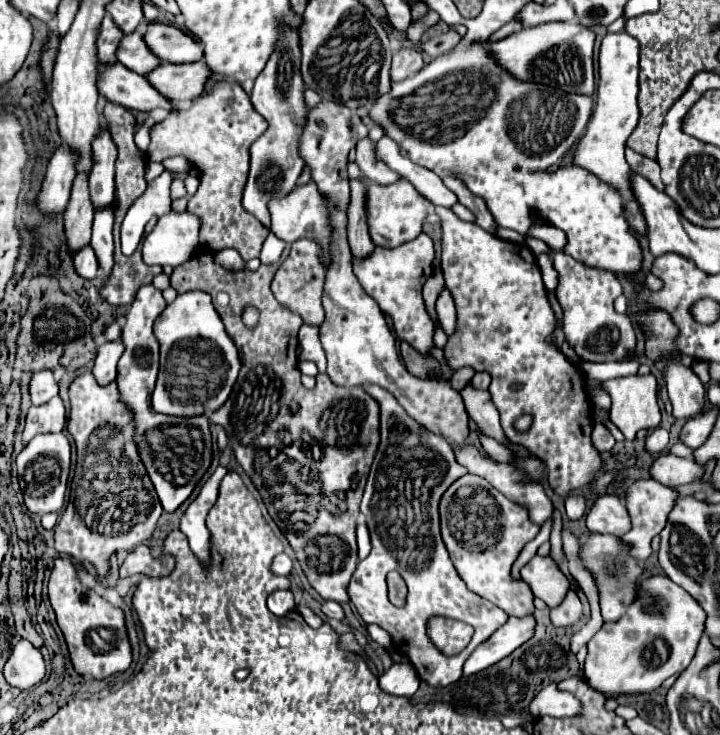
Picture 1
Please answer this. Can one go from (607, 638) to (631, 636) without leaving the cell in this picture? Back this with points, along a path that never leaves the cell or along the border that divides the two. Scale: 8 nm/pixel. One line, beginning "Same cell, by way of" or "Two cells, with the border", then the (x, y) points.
Same cell, by way of (620, 643)

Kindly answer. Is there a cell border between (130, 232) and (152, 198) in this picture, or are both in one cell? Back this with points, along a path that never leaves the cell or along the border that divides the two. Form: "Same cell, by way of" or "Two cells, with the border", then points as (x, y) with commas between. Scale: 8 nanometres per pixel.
Same cell, by way of (139, 215)

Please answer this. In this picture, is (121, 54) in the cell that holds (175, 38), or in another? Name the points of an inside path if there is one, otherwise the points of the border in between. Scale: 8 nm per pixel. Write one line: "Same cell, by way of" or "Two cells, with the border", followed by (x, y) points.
Two cells, with the border (148, 23), (143, 35), (143, 41), (145, 41), (147, 47), (156, 58), (162, 58), (162, 62)

